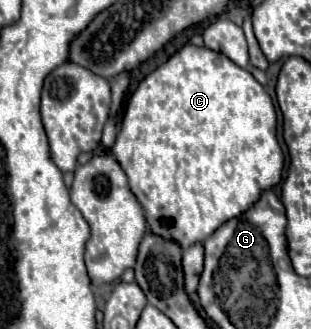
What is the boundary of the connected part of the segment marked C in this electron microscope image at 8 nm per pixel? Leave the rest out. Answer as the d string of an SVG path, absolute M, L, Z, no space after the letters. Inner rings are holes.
M191 43L183 45L177 53L173 53L163 65L159 65L137 85L137 89L129 97L121 131L115 139L115 145L111 147L111 153L121 165L121 169L127 173L129 187L137 197L137 201L141 203L141 207L145 209L149 231L165 239L175 239L183 249L193 243L205 241L205 237L209 237L209 233L213 233L213 229L217 229L221 221L229 221L229 217L237 217L237 213L245 213L245 205L249 205L249 201L257 201L257 193L261 193L261 189L271 189L273 185L277 185L281 181L281 171L283 171L283 151L277 141L277 115L273 101L265 93L263 85L247 69L235 65L227 55L211 51L207 47L195 47Z

